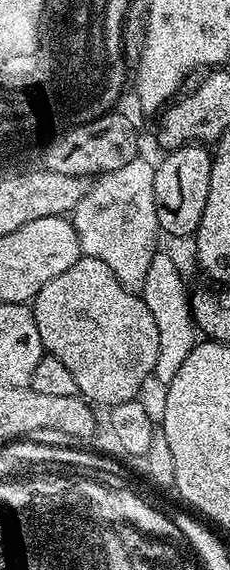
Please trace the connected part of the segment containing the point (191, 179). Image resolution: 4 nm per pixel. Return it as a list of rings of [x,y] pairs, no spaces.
[[[192,143],[182,145],[179,149],[170,150],[163,162],[155,165],[156,173],[156,213],[159,228],[171,237],[190,238],[199,229],[201,215],[205,215],[205,199],[209,199],[209,175],[213,153],[206,144]]]

